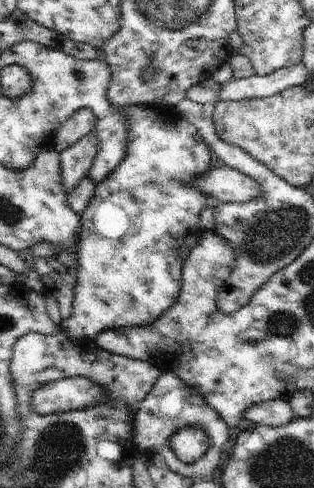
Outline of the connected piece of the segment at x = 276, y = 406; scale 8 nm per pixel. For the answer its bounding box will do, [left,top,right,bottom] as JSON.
[242,399,295,427]

